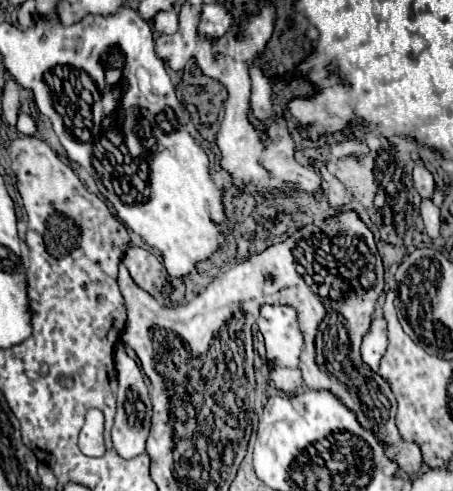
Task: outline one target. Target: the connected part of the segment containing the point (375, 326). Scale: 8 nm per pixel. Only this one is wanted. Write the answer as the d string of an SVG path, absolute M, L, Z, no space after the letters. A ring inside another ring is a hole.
M376 312L374 314L374 322L372 322L372 328L370 328L370 332L366 334L366 338L362 342L362 360L370 368L378 370L378 362L380 362L384 350L386 350L386 344L388 344L386 342L386 324L380 318L380 314Z

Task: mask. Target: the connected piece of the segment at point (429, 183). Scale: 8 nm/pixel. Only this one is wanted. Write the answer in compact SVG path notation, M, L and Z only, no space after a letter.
M416 162L414 166L414 188L422 198L432 198L434 196L434 178L432 174L424 168L422 162Z

